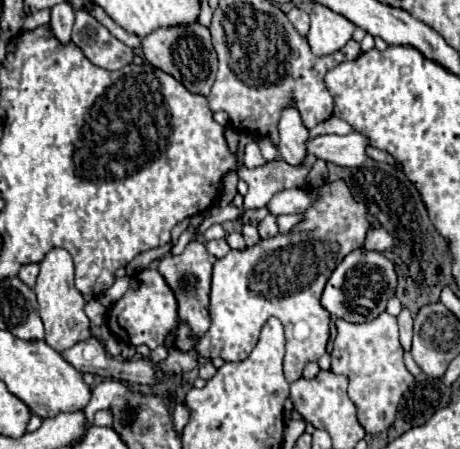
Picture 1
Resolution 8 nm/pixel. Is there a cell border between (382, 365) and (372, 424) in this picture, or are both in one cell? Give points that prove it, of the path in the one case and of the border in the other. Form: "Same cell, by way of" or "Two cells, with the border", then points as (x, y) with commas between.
Same cell, by way of (374, 394)

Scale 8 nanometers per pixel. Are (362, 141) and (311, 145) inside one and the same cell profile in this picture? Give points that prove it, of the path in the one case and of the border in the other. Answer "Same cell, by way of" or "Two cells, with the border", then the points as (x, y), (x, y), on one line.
Same cell, by way of (318, 141)

